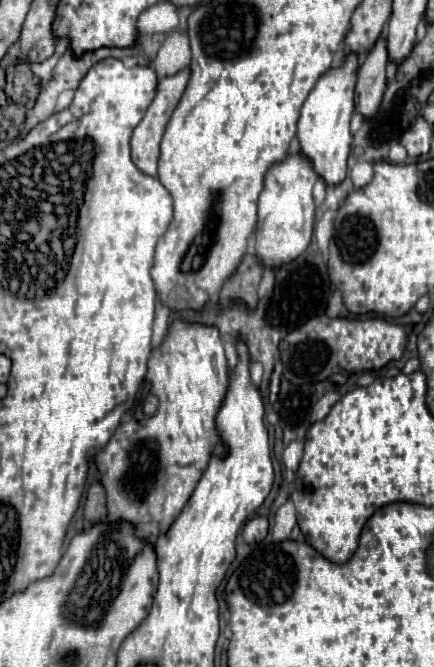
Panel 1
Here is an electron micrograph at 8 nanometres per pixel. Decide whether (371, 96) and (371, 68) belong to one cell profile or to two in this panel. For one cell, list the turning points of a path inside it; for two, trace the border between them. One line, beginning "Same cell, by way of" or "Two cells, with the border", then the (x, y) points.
Same cell, by way of (370, 96)

